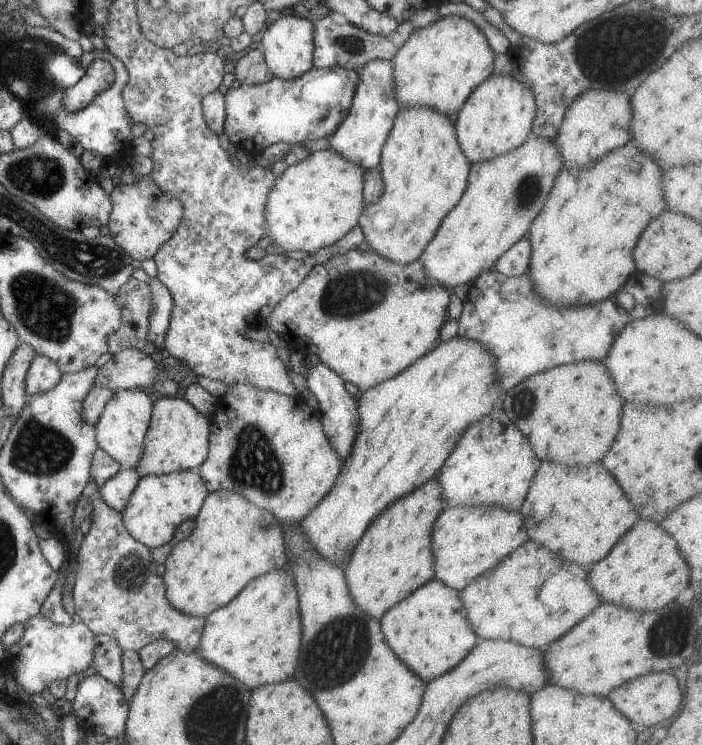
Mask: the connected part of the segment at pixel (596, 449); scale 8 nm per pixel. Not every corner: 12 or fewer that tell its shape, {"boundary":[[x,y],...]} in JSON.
{"boundary":[[601,362],[557,365],[502,396],[540,461],[609,450],[623,400]]}

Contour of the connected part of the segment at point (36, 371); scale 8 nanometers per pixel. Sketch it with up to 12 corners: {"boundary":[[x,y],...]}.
{"boundary":[[35,355],[25,375],[26,394],[51,390],[57,365]]}

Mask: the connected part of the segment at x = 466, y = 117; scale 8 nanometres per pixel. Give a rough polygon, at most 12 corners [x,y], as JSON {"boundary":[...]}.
{"boundary":[[511,74],[468,94],[454,129],[470,164],[531,132],[534,94]]}

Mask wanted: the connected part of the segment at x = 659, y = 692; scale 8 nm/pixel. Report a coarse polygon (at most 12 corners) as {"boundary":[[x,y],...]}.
{"boundary":[[673,672],[647,673],[606,697],[637,729],[679,708]]}

